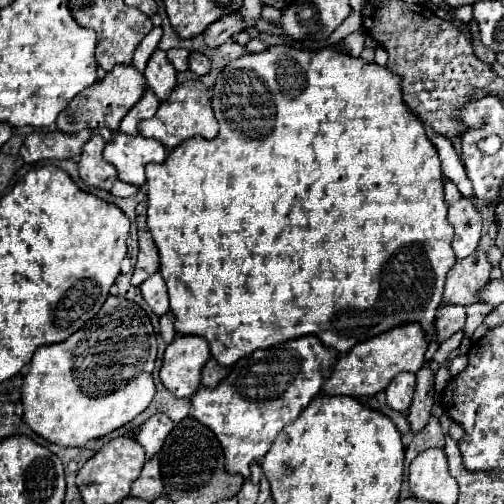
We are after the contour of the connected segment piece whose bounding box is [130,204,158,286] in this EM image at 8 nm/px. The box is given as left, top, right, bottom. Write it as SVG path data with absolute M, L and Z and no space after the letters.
M146 204L136 206L136 218L138 218L138 260L130 280L132 286L140 286L148 276L152 276L158 270L158 250L146 226Z

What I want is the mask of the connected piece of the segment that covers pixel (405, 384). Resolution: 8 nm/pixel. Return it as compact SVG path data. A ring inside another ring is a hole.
M402 372L396 374L394 380L388 384L386 388L386 402L390 408L406 414L412 402L412 394L414 394L414 386L416 386L416 376L410 372Z

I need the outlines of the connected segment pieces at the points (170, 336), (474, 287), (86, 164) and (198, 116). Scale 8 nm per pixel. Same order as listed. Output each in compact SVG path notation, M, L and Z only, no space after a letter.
M168 312L166 316L160 318L160 334L162 334L166 344L170 344L174 340L176 330L174 330L174 314L172 312Z
M476 250L466 260L456 260L446 276L442 302L470 306L474 302L474 294L478 294L478 290L482 290L482 286L490 280L490 270L492 266L482 250Z
M94 134L90 142L86 142L82 148L82 156L78 162L80 178L90 186L110 190L118 180L118 172L114 170L114 166L110 166L110 162L102 158L102 150L104 150L104 138Z
M186 80L182 84L176 84L166 102L160 104L154 118L142 120L138 124L138 132L146 138L158 138L166 148L176 148L192 136L214 138L214 134L218 134L218 120L214 118L206 86L200 80Z

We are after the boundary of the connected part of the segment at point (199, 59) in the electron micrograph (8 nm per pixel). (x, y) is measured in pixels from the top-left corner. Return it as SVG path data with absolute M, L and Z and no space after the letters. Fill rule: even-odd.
M190 52L190 70L194 74L202 76L210 70L210 60L202 52Z

